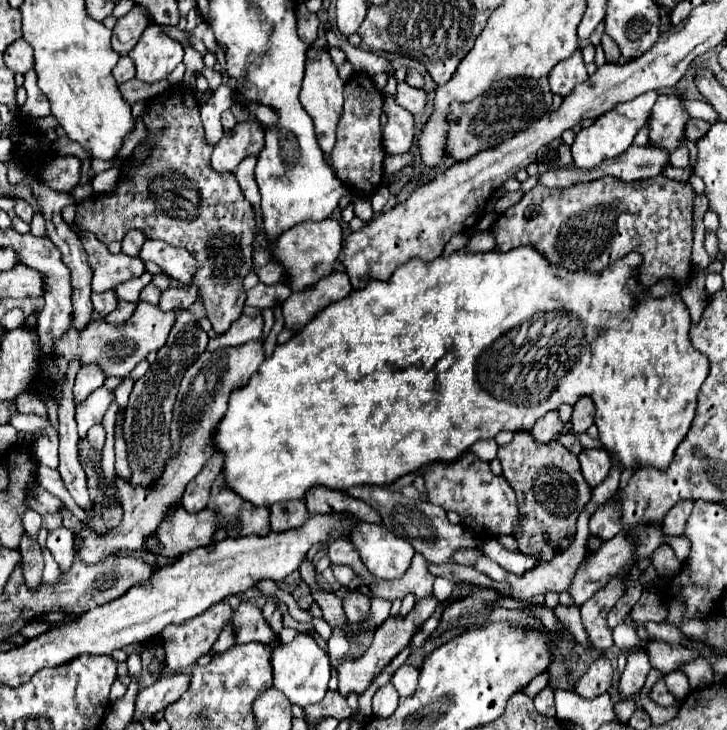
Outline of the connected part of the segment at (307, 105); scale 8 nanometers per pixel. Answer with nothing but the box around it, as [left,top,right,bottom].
[300,50,344,154]

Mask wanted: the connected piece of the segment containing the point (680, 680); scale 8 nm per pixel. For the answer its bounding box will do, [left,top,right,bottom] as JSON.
[664,670,690,700]

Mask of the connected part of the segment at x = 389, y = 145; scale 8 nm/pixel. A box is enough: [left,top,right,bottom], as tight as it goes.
[382,90,414,154]

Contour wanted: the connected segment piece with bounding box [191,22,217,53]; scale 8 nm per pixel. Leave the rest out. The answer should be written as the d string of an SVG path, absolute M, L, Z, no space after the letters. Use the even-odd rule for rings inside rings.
M206 22L200 23L191 32L191 38L202 40L208 51L215 53L217 41L210 25Z

